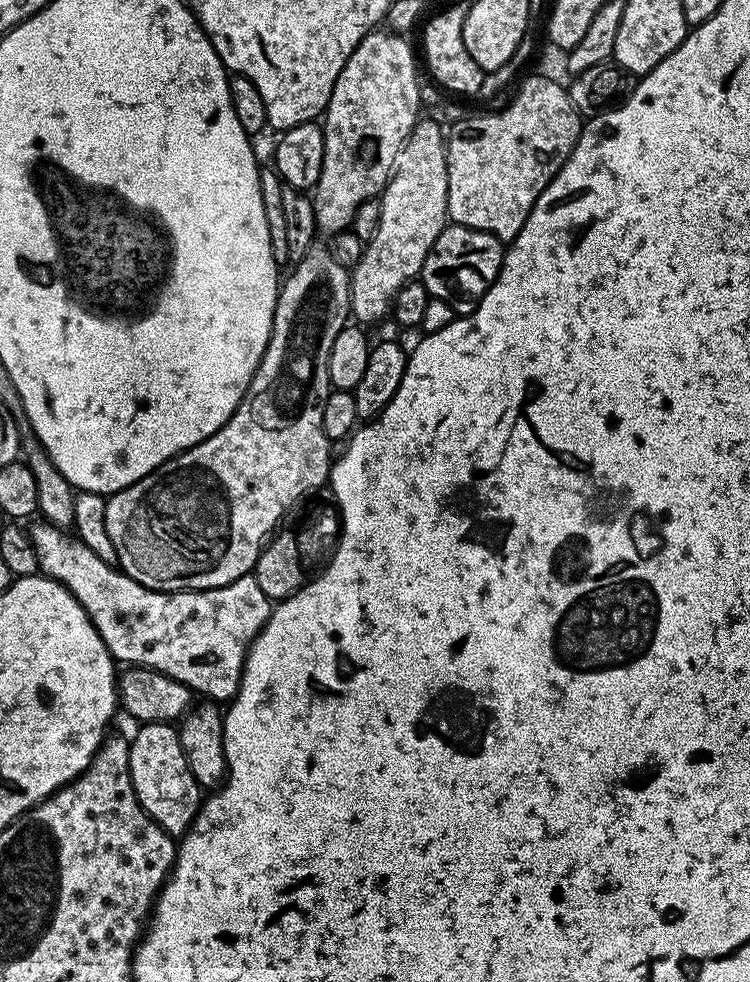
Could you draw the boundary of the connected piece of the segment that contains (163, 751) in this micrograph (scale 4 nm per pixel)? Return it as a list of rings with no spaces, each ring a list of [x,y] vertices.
[[[144,722],[137,728],[140,729],[137,730],[136,737],[131,737],[128,745],[130,778],[134,786],[134,794],[155,824],[162,826],[162,830],[166,830],[173,838],[183,837],[192,823],[196,821],[196,814],[200,811],[202,789],[197,784],[194,774],[190,774],[190,766],[186,766],[186,754],[182,750],[180,733],[168,722]]]

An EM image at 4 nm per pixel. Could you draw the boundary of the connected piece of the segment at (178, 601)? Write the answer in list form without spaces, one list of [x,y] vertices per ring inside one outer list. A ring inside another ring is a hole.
[[[47,522],[39,523],[31,525],[30,535],[38,554],[40,572],[66,586],[70,594],[74,594],[98,630],[102,642],[106,642],[113,660],[124,666],[153,668],[171,680],[182,682],[193,693],[200,695],[201,692],[204,695],[201,697],[212,702],[231,702],[235,698],[250,646],[266,626],[274,607],[273,601],[262,594],[255,575],[243,576],[221,588],[202,588],[194,592],[155,592],[153,588],[134,582],[134,578],[130,578],[119,567],[98,558],[90,546],[65,529],[55,528]]]

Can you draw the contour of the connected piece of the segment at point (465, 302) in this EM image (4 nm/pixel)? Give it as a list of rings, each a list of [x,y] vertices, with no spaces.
[[[449,223],[430,246],[418,279],[431,299],[452,305],[458,314],[467,314],[474,311],[486,290],[500,277],[505,251],[505,245],[494,234]]]

